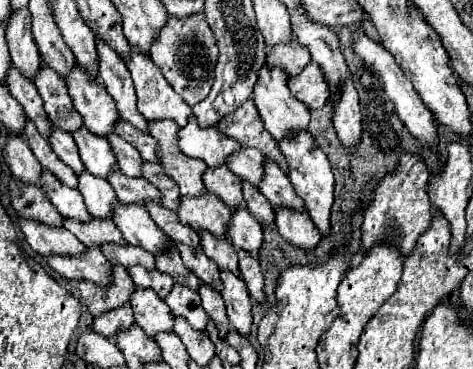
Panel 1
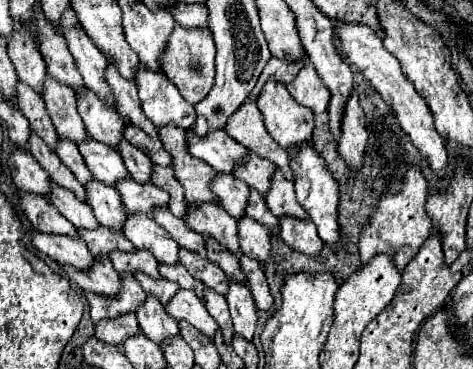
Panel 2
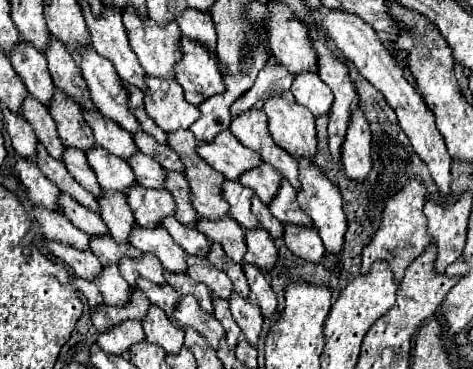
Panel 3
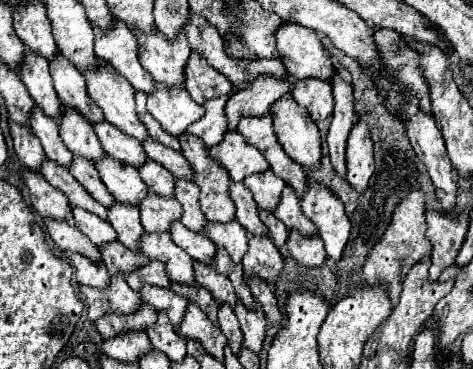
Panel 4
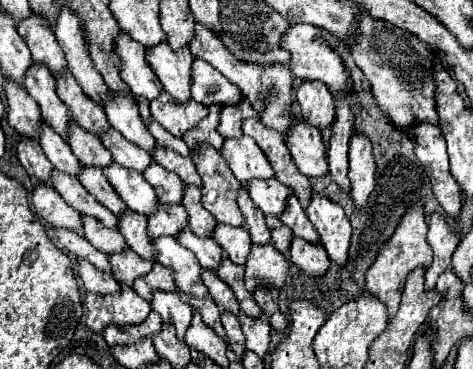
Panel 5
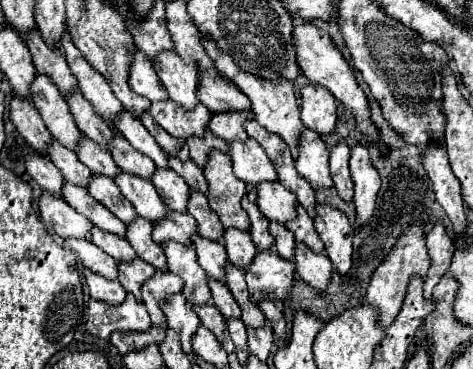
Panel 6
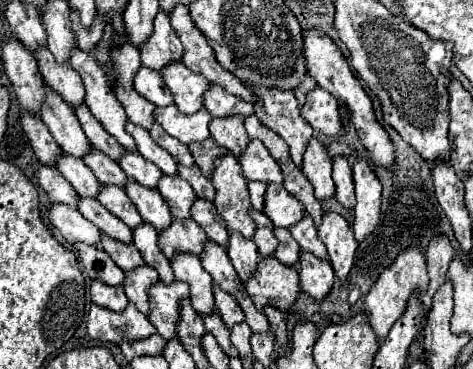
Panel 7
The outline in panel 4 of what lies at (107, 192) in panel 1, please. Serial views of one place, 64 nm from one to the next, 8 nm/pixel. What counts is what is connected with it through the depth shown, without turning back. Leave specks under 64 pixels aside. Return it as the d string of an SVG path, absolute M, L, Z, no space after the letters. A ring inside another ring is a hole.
M116 202L112 210L108 210L108 222L118 232L118 240L130 250L136 248L140 252L140 238L144 236L144 226L140 222L140 210L130 204Z

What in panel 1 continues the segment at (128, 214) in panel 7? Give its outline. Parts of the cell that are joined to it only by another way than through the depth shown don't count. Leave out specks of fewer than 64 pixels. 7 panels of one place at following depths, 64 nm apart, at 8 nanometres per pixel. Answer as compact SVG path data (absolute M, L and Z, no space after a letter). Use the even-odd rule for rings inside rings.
M52 128L50 146L52 146L52 150L56 152L56 156L74 170L76 176L80 176L80 174L86 170L84 164L82 164L82 160L80 160L80 156L78 156L78 148L76 148L72 136L68 136L66 132L60 132L60 130Z

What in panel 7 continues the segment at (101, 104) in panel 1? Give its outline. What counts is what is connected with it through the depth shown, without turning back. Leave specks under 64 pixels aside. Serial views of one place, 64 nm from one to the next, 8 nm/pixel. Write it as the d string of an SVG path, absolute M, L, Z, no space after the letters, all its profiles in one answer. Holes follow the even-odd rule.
M126 152L124 160L118 160L118 164L126 172L126 176L132 178L134 182L138 182L146 188L152 188L152 190L158 188L158 180L162 178L160 168L156 168L156 164L144 160L140 154Z

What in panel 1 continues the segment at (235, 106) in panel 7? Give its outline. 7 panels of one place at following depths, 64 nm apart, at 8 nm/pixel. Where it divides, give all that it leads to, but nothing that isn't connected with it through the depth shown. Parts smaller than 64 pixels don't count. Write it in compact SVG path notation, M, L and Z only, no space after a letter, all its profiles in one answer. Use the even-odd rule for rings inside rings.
M174 16L168 18L168 28L160 32L156 44L152 44L152 62L162 70L164 78L172 84L174 92L182 96L182 100L190 106L204 100L212 88L214 66L218 58L216 40L204 16L192 16L192 20L176 20Z

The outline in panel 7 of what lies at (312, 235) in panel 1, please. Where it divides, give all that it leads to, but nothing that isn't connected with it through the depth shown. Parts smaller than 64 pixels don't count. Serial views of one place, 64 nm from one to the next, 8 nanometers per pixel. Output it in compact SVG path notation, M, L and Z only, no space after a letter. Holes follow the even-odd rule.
M308 252L300 254L300 286L316 302L322 302L334 284L334 270L330 262L324 262Z

